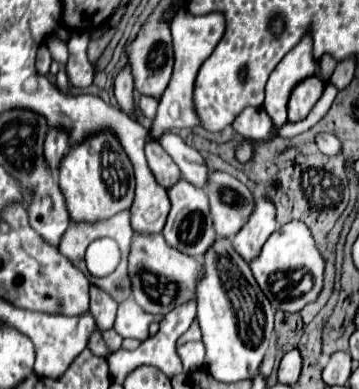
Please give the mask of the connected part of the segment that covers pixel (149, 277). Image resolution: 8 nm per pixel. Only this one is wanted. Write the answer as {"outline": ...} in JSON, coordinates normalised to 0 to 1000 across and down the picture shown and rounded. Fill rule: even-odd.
{"outline":[[[373,599],[368,604],[368,635],[357,656],[357,712],[362,712],[362,743],[373,774],[407,799],[407,805],[446,805],[462,810],[485,784],[501,784],[507,774],[540,769],[540,712],[552,712],[557,681],[540,661],[501,650],[496,640],[479,640],[451,599]]]}

